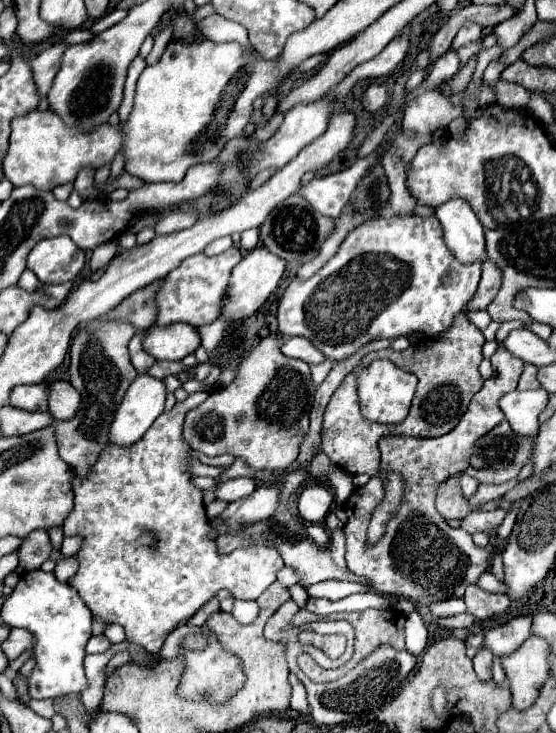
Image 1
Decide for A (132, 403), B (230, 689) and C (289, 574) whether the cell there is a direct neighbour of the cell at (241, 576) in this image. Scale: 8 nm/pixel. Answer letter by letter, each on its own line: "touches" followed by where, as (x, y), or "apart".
A: touches (143, 434)
B: touches (165, 639)
C: touches (277, 572)

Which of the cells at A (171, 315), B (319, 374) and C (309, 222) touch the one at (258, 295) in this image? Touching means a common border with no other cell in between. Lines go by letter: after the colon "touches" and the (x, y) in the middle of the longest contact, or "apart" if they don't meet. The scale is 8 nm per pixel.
A: touches (228, 284)
B: apart
C: touches (274, 253)

